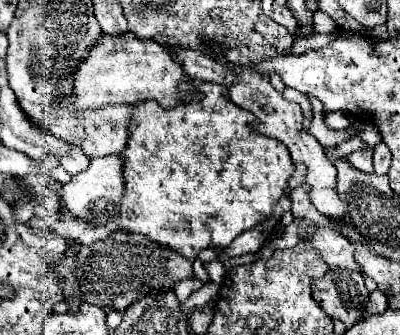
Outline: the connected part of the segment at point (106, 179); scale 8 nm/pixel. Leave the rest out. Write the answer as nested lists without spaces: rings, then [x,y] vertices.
[[[103,156],[103,158],[93,158],[89,168],[73,176],[61,190],[61,204],[67,208],[73,216],[91,222],[95,226],[109,222],[111,218],[119,216],[117,204],[123,194],[123,178],[121,178],[121,156]]]

